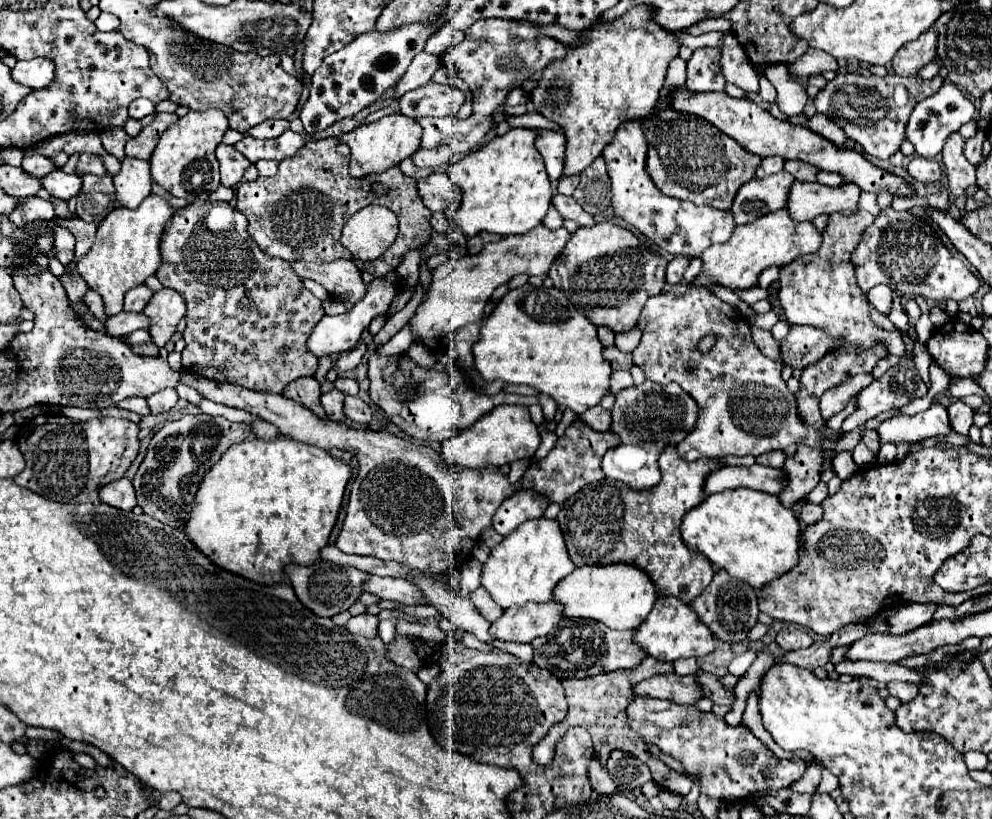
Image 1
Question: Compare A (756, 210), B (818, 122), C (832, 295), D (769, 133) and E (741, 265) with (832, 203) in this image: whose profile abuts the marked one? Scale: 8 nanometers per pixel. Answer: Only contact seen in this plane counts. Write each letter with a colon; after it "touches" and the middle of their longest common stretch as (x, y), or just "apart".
A: touches (789, 192)
B: apart
C: touches (840, 212)
D: touches (854, 183)
E: touches (794, 219)

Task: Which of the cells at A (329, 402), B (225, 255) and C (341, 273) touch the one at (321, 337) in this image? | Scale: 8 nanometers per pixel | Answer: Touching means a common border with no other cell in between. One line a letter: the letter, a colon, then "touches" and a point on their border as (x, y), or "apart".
A: apart
B: touches (309, 336)
C: touches (361, 298)

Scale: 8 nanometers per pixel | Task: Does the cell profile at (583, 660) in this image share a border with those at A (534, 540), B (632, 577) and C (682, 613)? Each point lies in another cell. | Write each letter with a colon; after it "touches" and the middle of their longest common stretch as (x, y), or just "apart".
A: apart
B: touches (599, 621)
C: touches (639, 645)

